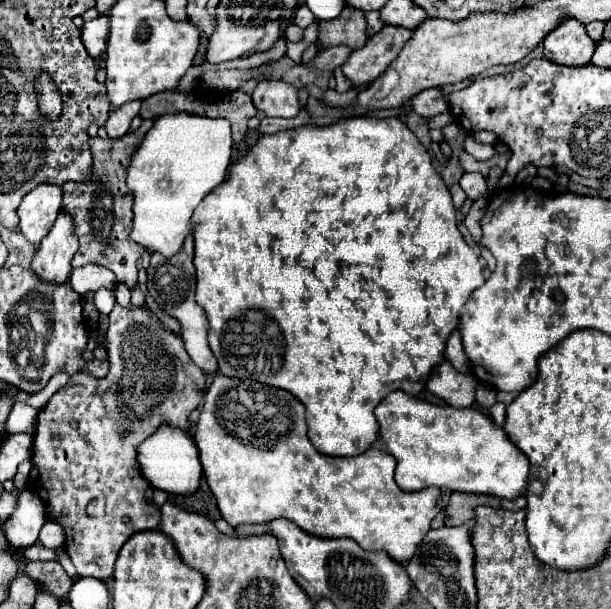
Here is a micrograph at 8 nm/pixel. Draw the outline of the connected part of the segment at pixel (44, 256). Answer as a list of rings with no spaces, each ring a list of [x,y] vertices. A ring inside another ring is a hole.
[[[60,213],[48,237],[44,237],[44,241],[40,243],[30,263],[30,271],[40,281],[54,285],[62,285],[68,281],[68,275],[72,271],[70,261],[78,247],[76,237],[72,237],[72,225],[74,225],[72,217]]]

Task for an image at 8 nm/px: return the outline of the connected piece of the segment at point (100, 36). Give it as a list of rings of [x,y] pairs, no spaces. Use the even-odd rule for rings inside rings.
[[[100,15],[82,27],[82,43],[90,57],[100,57],[106,49],[106,39],[108,39],[108,17]]]

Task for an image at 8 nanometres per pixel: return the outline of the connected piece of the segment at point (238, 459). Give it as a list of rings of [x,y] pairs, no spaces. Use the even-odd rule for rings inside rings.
[[[226,375],[214,377],[204,397],[194,439],[200,449],[206,483],[216,497],[222,519],[226,519],[232,527],[238,527],[244,523],[270,523],[284,517],[310,535],[350,537],[360,543],[362,549],[384,549],[394,557],[394,561],[408,561],[440,511],[440,489],[426,487],[420,491],[402,491],[394,481],[396,459],[388,451],[372,447],[366,453],[348,459],[322,455],[310,443],[306,429],[304,407],[288,391],[256,383],[252,379],[242,381]]]

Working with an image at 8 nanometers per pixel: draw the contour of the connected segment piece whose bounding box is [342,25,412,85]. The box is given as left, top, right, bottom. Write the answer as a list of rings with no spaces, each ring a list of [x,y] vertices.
[[[384,25],[380,33],[368,37],[364,49],[354,51],[342,65],[342,73],[352,85],[372,83],[384,73],[384,69],[398,57],[402,47],[412,37],[412,29],[400,29],[394,25]]]

